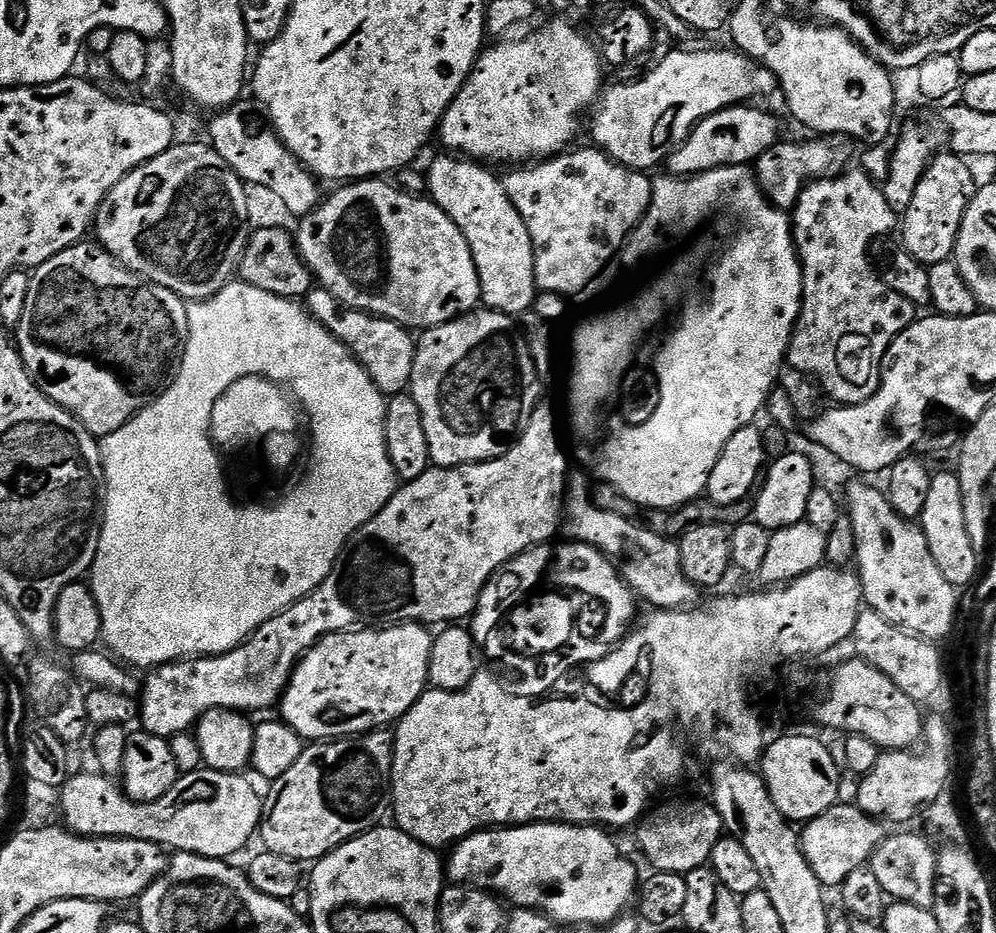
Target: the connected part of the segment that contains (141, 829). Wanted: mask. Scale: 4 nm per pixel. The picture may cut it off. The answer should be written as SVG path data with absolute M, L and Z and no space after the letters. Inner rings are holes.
M199 767L196 771L183 774L177 779L175 786L166 794L162 794L162 798L158 798L155 802L146 802L145 804L137 804L135 800L124 794L123 787L119 783L113 782L109 777L101 774L94 774L84 772L81 776L73 775L68 783L64 785L60 793L60 811L62 813L62 820L71 831L75 832L77 836L111 836L113 838L127 838L129 840L145 840L151 844L159 844L168 850L175 850L176 852L192 852L195 856L209 856L211 860L222 860L226 856L240 850L246 846L246 842L250 837L258 832L260 826L260 813L262 811L262 796L261 793L256 793L252 789L252 784L248 780L243 780L243 775L235 772L219 772L213 768Z

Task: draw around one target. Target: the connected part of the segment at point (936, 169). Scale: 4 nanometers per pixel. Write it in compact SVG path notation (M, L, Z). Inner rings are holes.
M955 154L937 155L922 174L910 206L902 214L902 243L915 260L931 266L949 259L955 253L956 239L969 202L978 191L978 183L968 169L969 161Z

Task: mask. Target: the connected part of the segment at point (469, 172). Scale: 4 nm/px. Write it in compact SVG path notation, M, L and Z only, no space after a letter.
M456 154L436 156L432 165L426 168L426 192L438 207L462 230L466 242L472 251L474 266L480 279L480 299L485 309L493 312L504 312L516 318L529 311L538 297L536 275L534 274L534 250L530 242L530 230L526 230L526 222L522 222L522 214L510 202L503 183L492 172L487 172L483 163L471 158L461 158Z

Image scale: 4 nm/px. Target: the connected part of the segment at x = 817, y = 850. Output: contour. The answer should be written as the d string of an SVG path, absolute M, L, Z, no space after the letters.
M837 802L826 814L807 821L799 833L800 849L804 852L806 862L810 862L810 870L823 884L825 889L836 890L846 877L865 867L871 861L874 850L884 841L885 825L874 816L867 816L855 803Z

